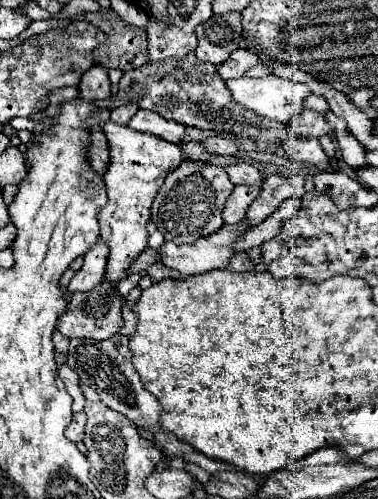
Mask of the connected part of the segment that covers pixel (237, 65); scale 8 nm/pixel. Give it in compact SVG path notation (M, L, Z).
M238 48L238 50L234 50L234 54L226 62L222 62L218 66L218 74L222 76L222 80L240 78L240 76L244 76L244 72L248 68L252 68L256 64L260 64L260 60L258 60L256 54L244 50L244 48Z

